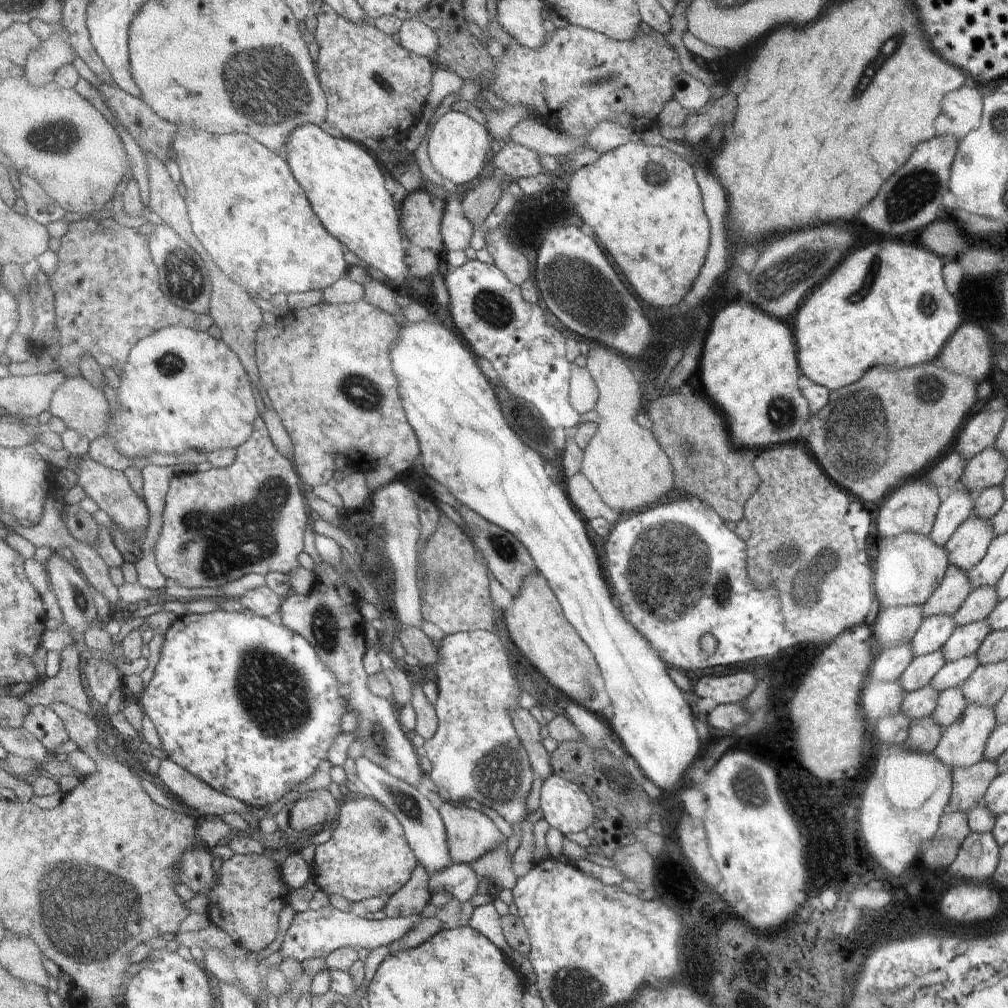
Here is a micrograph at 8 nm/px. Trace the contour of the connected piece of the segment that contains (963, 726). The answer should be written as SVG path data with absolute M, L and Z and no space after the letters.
M967 704L966 710L962 712L960 718L956 718L950 726L943 728L942 738L938 746L934 749L934 754L948 768L970 768L984 757L984 750L992 732L997 727L996 714L994 708L990 706L978 706L977 704Z

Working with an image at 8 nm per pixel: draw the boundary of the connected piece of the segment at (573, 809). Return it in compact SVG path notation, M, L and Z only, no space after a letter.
M554 775L543 786L542 810L551 827L565 835L595 826L596 806L582 786Z

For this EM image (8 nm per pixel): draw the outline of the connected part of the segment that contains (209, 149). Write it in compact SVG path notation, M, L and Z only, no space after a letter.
M179 128L175 146L176 160L180 163L184 183L188 190L187 204L194 230L202 242L204 242L204 246L207 246L208 252L214 256L214 260L220 264L222 270L230 278L234 278L234 282L242 284L254 296L257 296L260 292L264 292L264 290L270 292L272 295L280 293L288 295L289 292L310 292L310 290L322 290L324 292L329 286L334 286L334 284L346 277L350 266L344 252L345 243L338 240L333 234L330 234L329 230L326 230L324 223L313 209L310 199L306 196L306 190L304 190L302 183L298 182L298 179L294 176L294 171L287 158L278 154L277 151L270 150L269 146L260 144L258 140L252 138L252 136L248 136L248 134L218 136L218 134L212 134L205 130L198 130L198 128L192 128L192 130L190 128Z

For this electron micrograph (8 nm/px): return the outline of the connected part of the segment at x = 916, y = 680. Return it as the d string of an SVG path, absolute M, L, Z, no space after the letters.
M942 649L938 652L932 652L932 654L926 654L926 656L918 656L918 658L913 658L910 666L906 667L898 682L902 684L905 693L914 692L914 690L924 688L926 684L930 684L935 674L945 664L946 660L944 660Z

